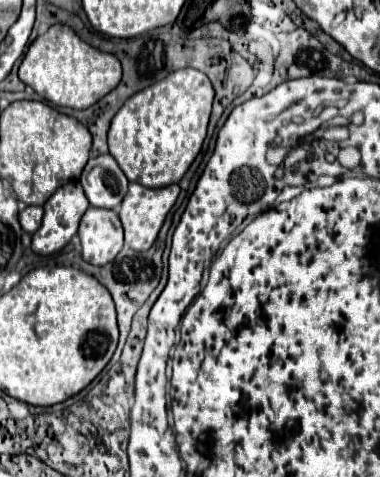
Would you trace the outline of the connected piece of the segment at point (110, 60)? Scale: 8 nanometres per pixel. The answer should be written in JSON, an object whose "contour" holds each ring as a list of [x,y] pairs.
{"contour":[[[54,24],[46,34],[38,36],[28,46],[28,52],[18,68],[18,76],[26,86],[32,86],[36,94],[54,106],[90,108],[118,86],[122,78],[122,66],[114,54],[100,52],[80,40],[70,26]]]}

